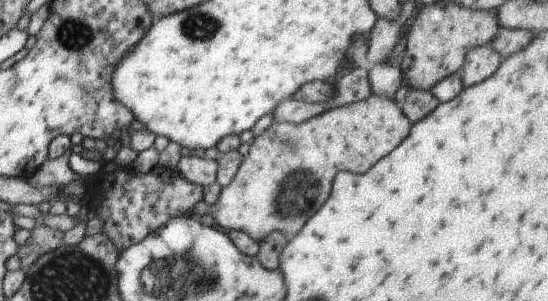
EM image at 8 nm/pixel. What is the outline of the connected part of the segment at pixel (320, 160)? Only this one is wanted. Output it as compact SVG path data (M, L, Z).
M374 94L370 95L367 99L362 99L361 101L345 104L339 107L334 107L333 109L328 109L328 111L318 114L318 116L307 119L301 124L292 124L292 122L278 122L274 120L272 124L259 136L253 138L250 143L243 149L244 158L238 172L234 174L232 182L228 186L224 186L220 190L220 196L218 196L218 202L216 204L208 204L203 199L195 204L192 214L186 214L186 218L191 216L197 219L204 214L211 214L214 218L214 223L216 227L222 230L231 231L241 231L242 233L248 234L250 238L254 241L262 241L268 234L277 232L282 232L289 235L289 237L296 235L304 227L304 224L310 219L312 214L316 214L320 210L320 206L328 200L330 196L330 182L334 180L334 176L340 171L350 171L353 173L366 172L370 170L372 166L380 160L380 158L390 154L394 148L398 148L402 141L407 137L407 134L412 128L412 123L410 119L403 113L400 104L394 102L390 99L385 99Z

